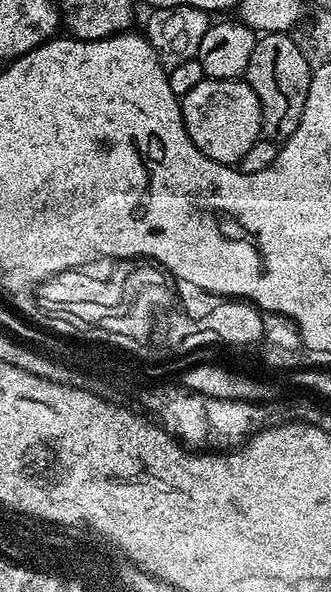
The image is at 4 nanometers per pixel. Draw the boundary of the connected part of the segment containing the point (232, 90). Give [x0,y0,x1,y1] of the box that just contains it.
[180,78,262,164]

